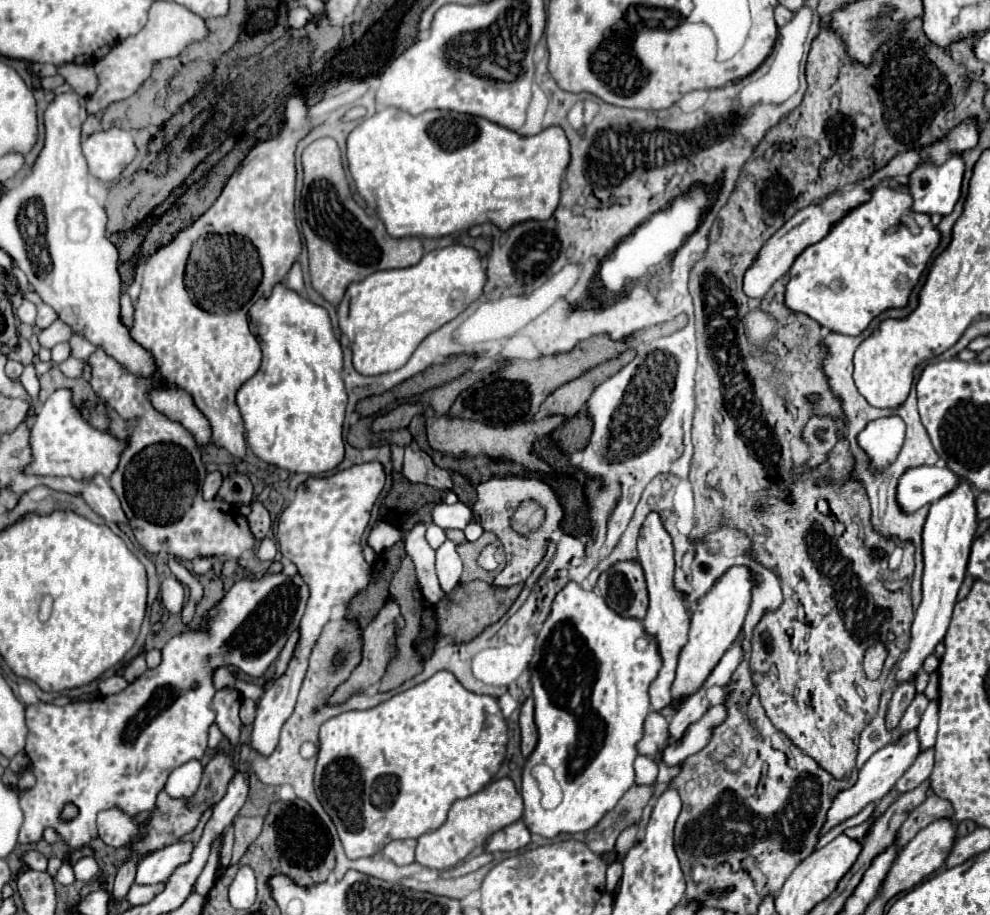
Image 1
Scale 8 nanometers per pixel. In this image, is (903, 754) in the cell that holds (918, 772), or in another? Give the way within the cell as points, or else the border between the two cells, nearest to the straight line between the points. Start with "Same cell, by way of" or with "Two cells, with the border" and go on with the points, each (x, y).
Two cells, with the border (894, 790), (895, 783), (911, 767), (915, 759), (920, 755), (920, 752)

